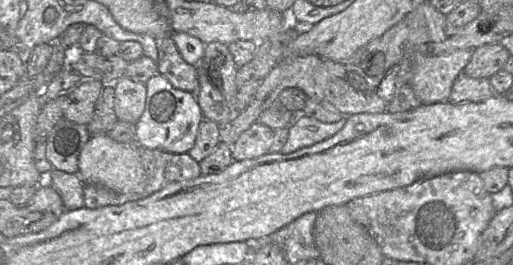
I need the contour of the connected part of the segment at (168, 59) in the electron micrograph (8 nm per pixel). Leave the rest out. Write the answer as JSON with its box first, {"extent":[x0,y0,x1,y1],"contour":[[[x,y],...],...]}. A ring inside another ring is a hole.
{"extent":[155,36,199,93],"contour":[[[172,36],[155,38],[158,49],[158,72],[177,89],[196,93],[199,88],[195,66],[184,61]]]}

